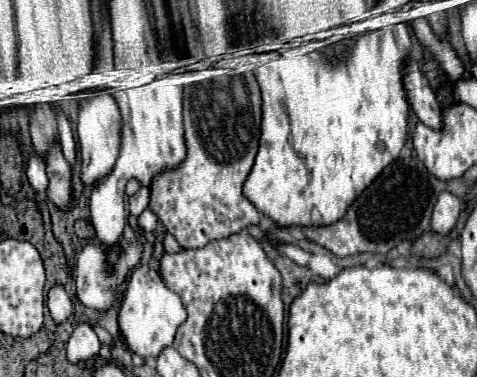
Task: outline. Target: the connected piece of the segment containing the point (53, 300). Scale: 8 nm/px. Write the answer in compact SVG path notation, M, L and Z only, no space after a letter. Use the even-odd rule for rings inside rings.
M54 284L48 290L48 310L50 310L50 316L54 318L56 324L64 322L72 314L72 300L66 294L62 284Z

